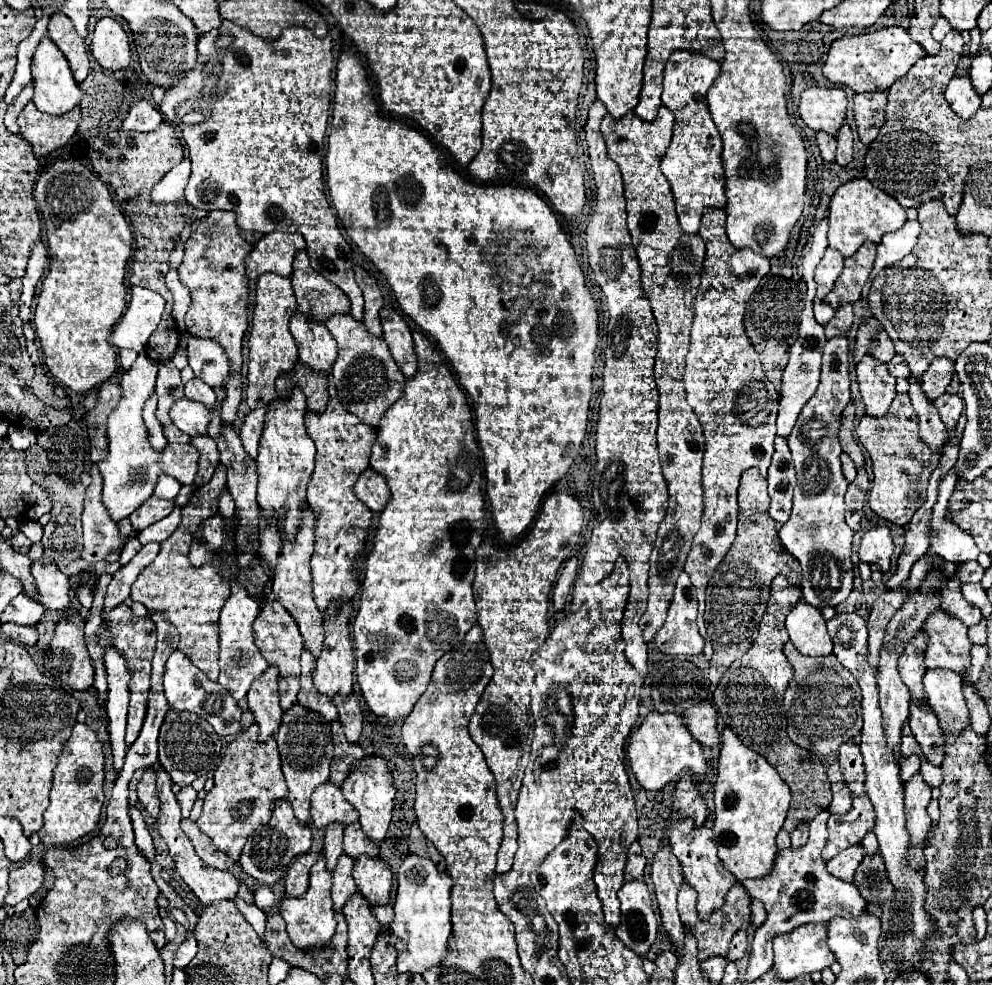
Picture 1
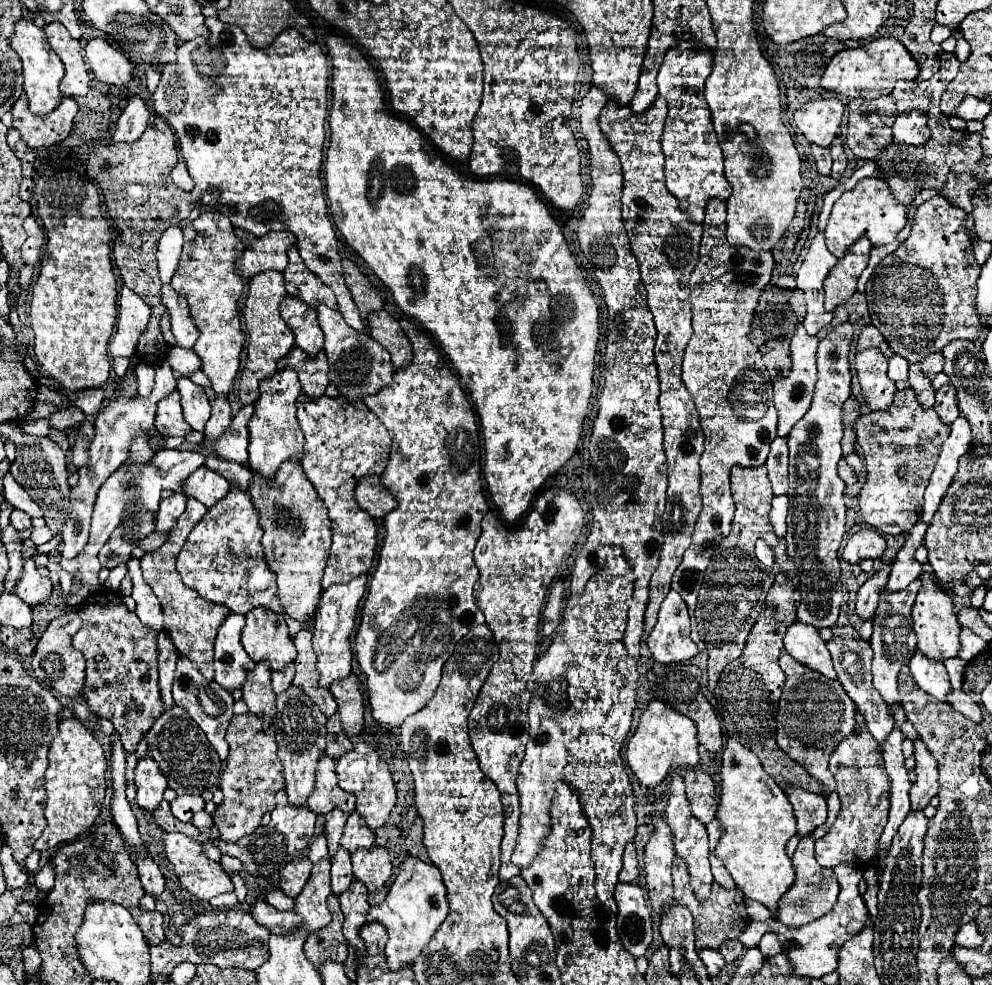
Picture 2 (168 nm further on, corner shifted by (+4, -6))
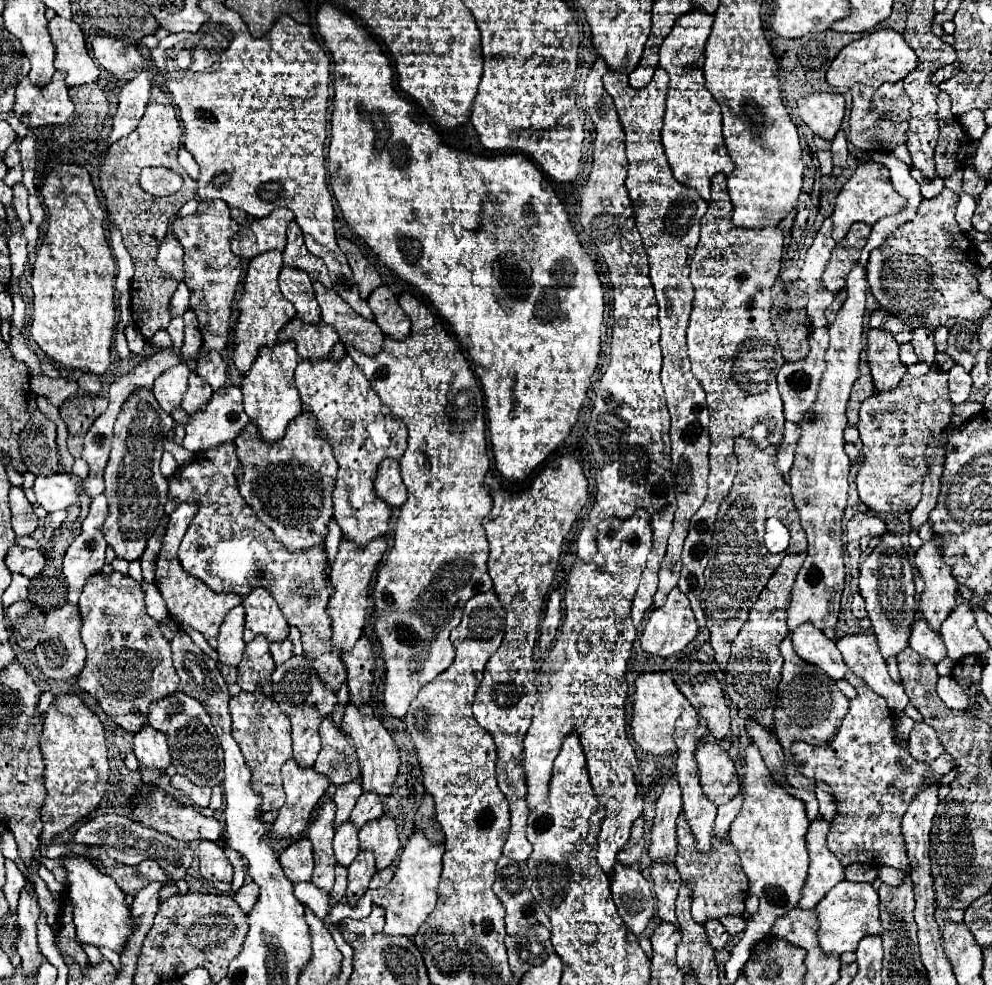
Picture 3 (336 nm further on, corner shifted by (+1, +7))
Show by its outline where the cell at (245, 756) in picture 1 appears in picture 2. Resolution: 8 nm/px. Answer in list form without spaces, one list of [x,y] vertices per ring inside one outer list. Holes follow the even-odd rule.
[[[246,712],[234,716],[228,726],[226,740],[230,744],[230,754],[220,774],[220,790],[224,798],[212,814],[212,822],[218,830],[218,840],[238,842],[242,836],[252,834],[260,826],[260,820],[266,812],[274,810],[274,796],[278,790],[284,788],[284,778],[282,762],[276,756],[274,727],[271,725],[264,732],[262,718],[258,718],[256,714]]]

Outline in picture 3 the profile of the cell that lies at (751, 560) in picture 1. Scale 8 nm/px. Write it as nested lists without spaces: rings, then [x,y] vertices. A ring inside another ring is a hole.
[[[745,437],[735,439],[735,455],[739,461],[739,471],[735,475],[733,487],[717,513],[717,525],[713,535],[713,557],[705,569],[705,587],[701,593],[701,607],[705,611],[707,629],[711,633],[709,643],[715,651],[715,661],[725,665],[729,661],[731,643],[739,629],[747,621],[747,613],[757,601],[759,593],[765,589],[769,577],[779,567],[787,551],[779,554],[769,553],[763,535],[765,521],[769,517],[781,519],[789,531],[802,531],[799,513],[793,503],[791,487],[783,481],[777,469],[777,447],[759,449]]]

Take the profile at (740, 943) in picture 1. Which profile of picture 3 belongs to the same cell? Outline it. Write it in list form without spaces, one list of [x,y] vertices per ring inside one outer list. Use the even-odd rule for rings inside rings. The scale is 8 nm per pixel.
[[[727,915],[725,919],[719,919],[723,923],[723,927],[727,929],[729,935],[737,935],[745,929],[745,917],[735,917],[735,915]]]

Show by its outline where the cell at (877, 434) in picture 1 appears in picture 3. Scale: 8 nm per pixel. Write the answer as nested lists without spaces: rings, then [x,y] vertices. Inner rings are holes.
[[[931,369],[923,377],[905,375],[903,381],[885,393],[871,395],[859,409],[859,439],[863,463],[857,473],[861,501],[875,513],[909,513],[921,499],[925,477],[925,441],[949,423],[953,403],[949,401],[947,373]]]

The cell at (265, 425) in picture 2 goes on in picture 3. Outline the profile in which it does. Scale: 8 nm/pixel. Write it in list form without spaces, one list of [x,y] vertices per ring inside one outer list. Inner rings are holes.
[[[293,341],[275,343],[273,347],[261,347],[253,367],[243,375],[241,391],[243,391],[245,413],[257,423],[263,439],[269,443],[281,439],[289,421],[295,419],[297,413],[301,413],[303,409],[295,381],[293,381],[297,363],[299,363],[299,357]]]

